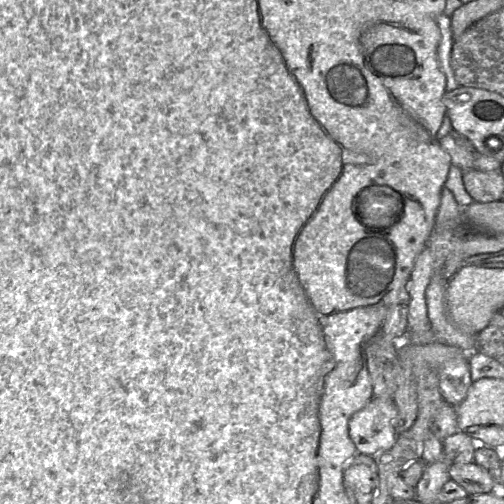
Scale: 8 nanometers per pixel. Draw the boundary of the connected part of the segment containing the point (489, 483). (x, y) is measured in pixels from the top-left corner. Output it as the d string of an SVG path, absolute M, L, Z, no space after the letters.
M474 462L453 463L448 473L469 495L495 494L499 488L497 479Z

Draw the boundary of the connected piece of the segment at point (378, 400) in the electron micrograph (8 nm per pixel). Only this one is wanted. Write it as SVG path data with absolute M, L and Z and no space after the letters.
M373 397L348 423L349 436L358 453L373 456L393 447L398 409L391 398Z

